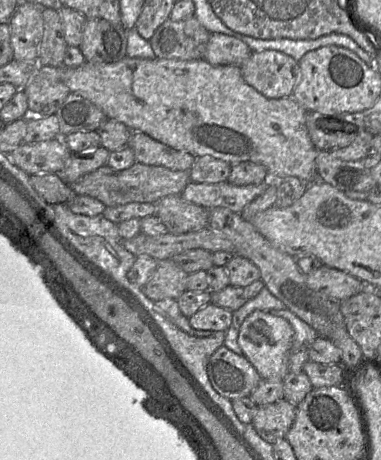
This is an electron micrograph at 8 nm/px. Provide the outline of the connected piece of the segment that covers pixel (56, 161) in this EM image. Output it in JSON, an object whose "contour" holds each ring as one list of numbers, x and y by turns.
{"contour":[[56,137,35,143,21,143,8,156,17,167,30,175,59,173,71,154,62,137]]}

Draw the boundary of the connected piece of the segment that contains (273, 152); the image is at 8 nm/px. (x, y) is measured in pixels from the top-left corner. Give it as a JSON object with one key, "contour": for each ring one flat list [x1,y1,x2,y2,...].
{"contour":[[130,58,113,63,84,62,76,68,61,66,61,79,70,89,90,100,102,110,108,119,124,124,132,132,142,132,153,139,179,151,196,157,212,156,235,165,241,162,262,164,269,178,282,180,297,177,309,184,320,181,313,145,306,128,307,111,292,97,267,98,248,85,240,67,209,64,204,59,144,59]]}

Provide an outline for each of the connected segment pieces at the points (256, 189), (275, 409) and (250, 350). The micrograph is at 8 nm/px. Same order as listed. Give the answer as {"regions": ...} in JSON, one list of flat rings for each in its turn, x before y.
{"regions":[[[228,181,214,184,189,182,181,196,186,201,206,209,226,208,239,214,260,196,266,187,265,183,236,186]],[[281,399,274,403,257,406,252,424,265,441,274,444,285,438,296,416,296,406]],[[255,310,241,324,238,344,245,356,256,368,262,379,283,381,288,371,288,352,291,347,293,328,282,317,271,315,268,311]]]}

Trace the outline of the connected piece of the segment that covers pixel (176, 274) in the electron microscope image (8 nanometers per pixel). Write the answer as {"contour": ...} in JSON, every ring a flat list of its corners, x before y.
{"contour":[[172,260,159,261,157,269,143,286,143,292,153,300,176,300,187,290,188,275]]}

